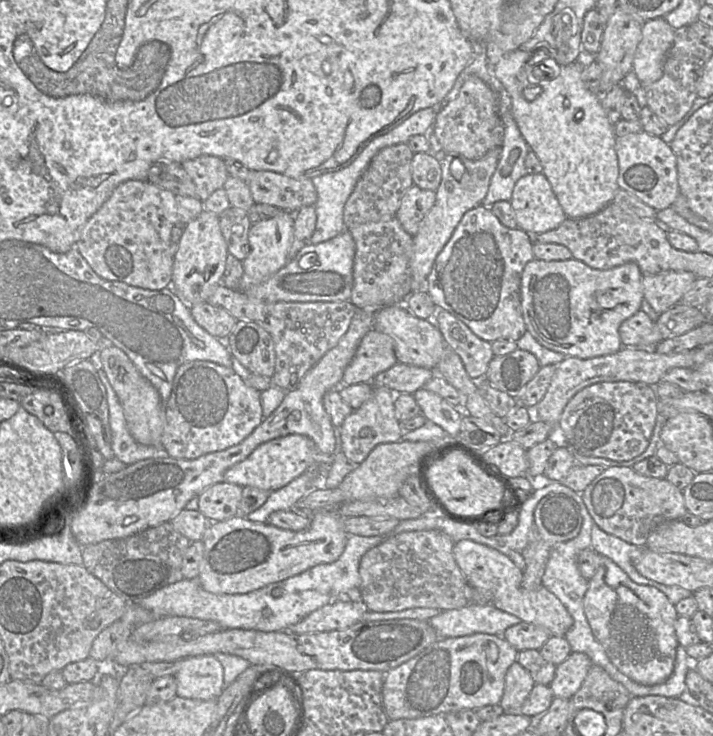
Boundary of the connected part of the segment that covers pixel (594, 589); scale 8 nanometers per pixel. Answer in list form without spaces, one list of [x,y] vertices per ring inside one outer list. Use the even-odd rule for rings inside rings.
[[[599,554],[596,572],[588,580],[583,608],[594,637],[623,674],[643,685],[660,684],[671,676],[679,645],[675,633],[679,615],[664,593],[635,583],[611,559]]]

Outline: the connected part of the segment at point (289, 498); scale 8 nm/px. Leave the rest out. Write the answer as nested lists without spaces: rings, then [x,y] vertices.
[[[317,466],[292,480],[286,486],[270,492],[267,501],[246,518],[256,523],[266,523],[269,516],[277,511],[293,510],[310,492],[325,487],[325,468]]]

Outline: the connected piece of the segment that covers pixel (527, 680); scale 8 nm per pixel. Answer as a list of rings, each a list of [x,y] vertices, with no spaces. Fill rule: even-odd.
[[[515,661],[507,669],[502,698],[499,702],[504,713],[521,714],[521,706],[535,685],[533,674]]]

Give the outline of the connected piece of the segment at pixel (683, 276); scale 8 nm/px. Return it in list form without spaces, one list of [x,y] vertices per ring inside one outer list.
[[[667,271],[656,275],[643,275],[644,300],[657,314],[661,315],[680,302],[695,280],[694,274],[686,271]]]

